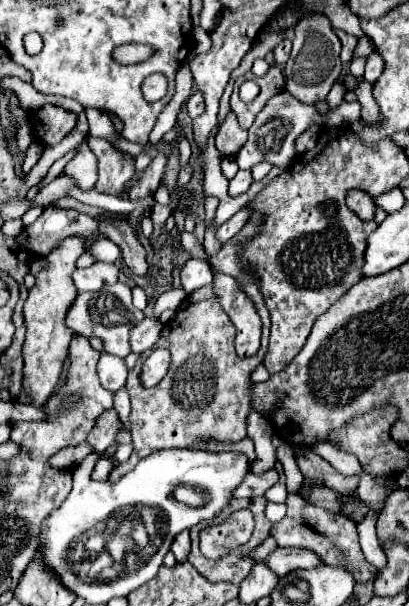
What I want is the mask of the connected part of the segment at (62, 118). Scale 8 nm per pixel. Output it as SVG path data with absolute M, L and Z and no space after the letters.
M42 106L36 112L26 112L32 126L32 136L44 146L58 144L76 126L77 115L60 106Z

